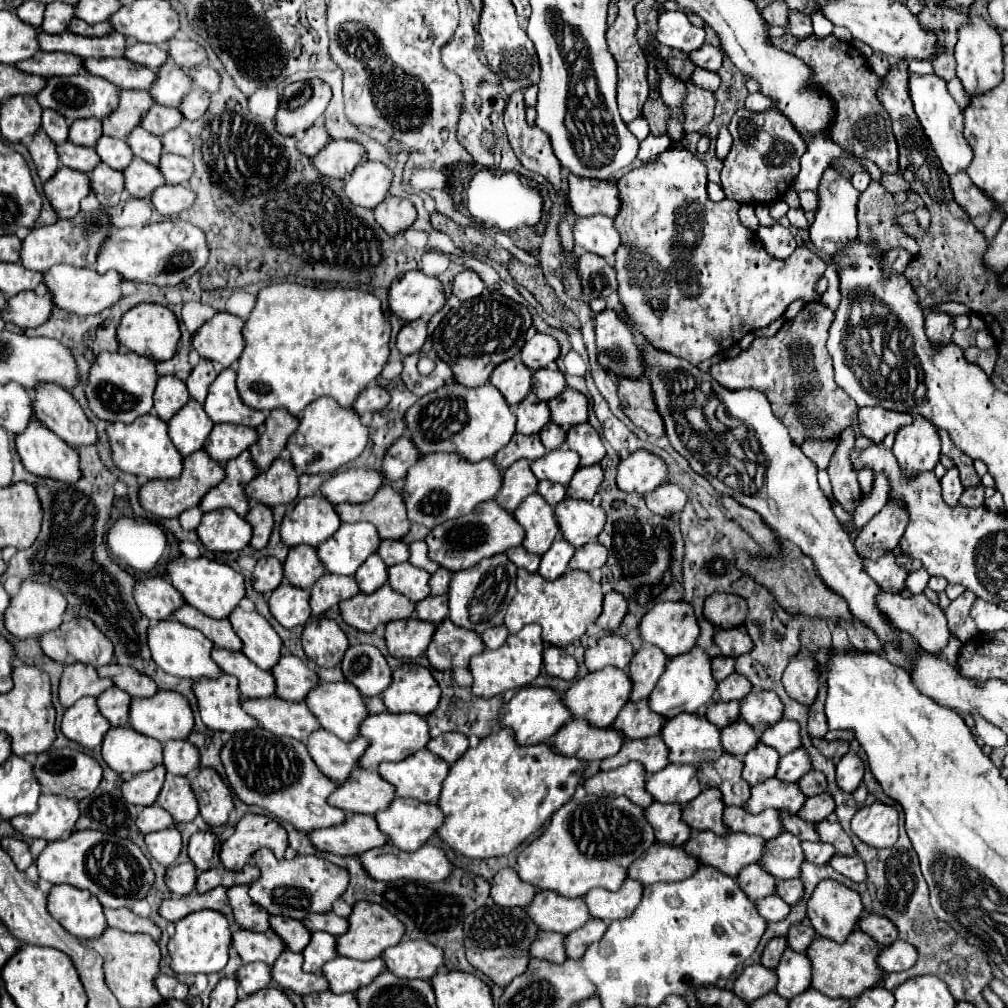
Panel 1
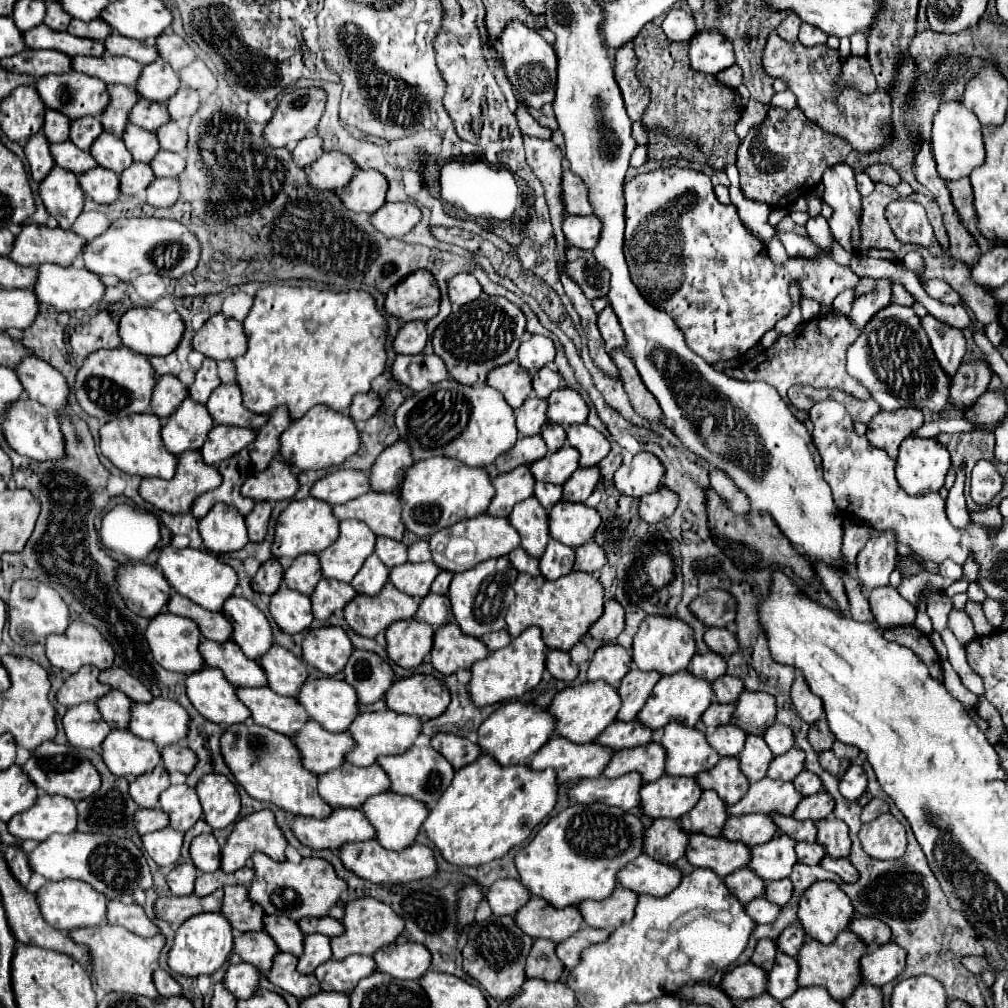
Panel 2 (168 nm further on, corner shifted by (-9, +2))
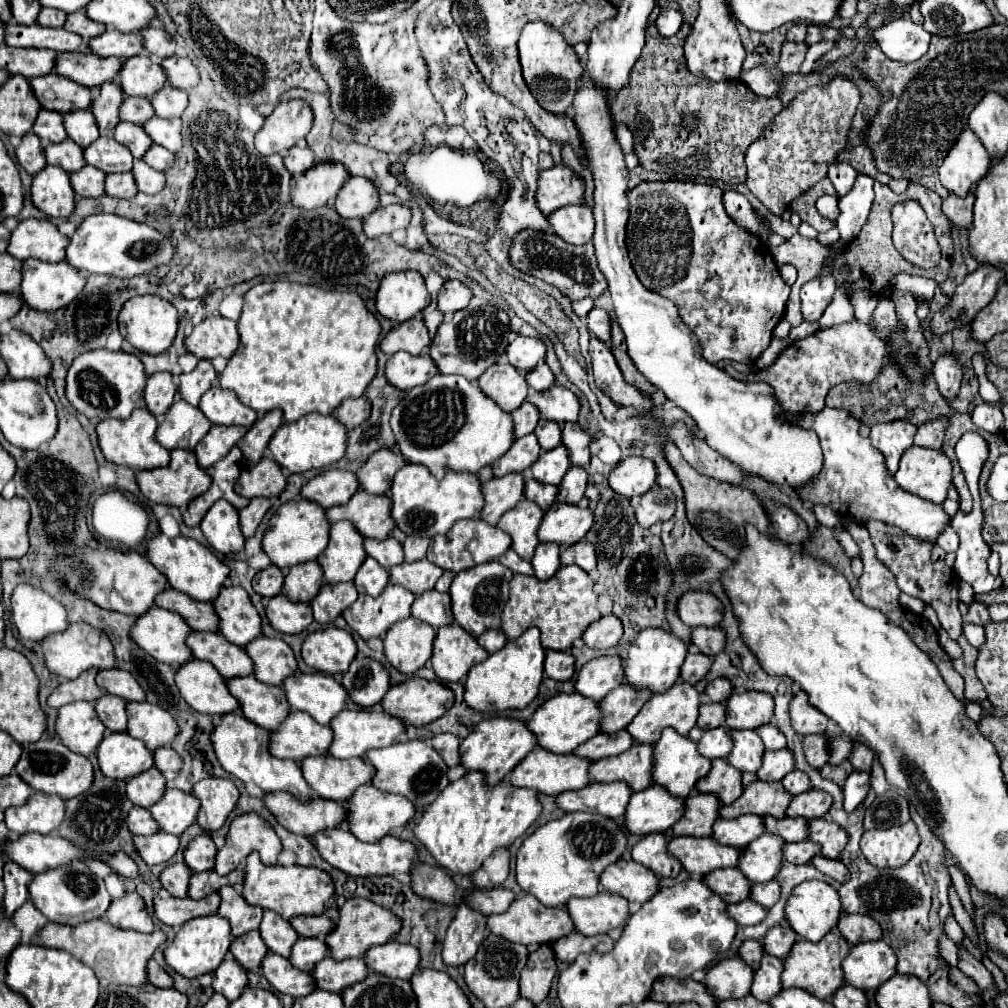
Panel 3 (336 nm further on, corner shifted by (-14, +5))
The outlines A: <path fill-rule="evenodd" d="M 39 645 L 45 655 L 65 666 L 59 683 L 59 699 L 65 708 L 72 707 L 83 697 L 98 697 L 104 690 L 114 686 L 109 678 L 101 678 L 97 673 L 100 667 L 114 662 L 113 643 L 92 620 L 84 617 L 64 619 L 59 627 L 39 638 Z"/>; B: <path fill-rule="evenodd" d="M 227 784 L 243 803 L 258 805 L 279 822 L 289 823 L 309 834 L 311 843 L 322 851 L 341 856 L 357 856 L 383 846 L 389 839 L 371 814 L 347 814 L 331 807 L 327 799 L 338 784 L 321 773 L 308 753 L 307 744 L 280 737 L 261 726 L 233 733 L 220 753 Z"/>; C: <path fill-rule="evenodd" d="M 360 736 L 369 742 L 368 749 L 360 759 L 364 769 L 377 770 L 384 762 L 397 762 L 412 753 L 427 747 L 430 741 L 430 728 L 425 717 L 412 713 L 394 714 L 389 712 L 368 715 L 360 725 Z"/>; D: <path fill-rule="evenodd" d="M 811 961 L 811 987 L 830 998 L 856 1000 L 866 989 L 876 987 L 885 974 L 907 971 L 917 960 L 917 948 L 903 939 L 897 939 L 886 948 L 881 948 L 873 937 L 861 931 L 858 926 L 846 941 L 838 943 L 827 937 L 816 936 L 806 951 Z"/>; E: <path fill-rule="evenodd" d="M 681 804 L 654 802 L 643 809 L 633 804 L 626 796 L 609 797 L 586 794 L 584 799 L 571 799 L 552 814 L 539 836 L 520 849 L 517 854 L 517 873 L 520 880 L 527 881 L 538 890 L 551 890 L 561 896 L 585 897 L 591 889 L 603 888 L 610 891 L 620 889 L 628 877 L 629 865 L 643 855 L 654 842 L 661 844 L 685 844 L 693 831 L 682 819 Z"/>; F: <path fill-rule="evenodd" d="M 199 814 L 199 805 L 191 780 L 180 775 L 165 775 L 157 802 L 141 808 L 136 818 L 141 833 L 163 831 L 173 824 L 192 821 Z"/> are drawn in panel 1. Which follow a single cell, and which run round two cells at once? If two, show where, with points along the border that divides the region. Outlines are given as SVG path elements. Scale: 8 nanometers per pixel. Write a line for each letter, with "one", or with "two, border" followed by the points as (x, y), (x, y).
A: two, border (65, 666), (73, 662), (83, 662), (91, 664), (96, 669)
B: two, border (348, 815), (343, 823), (315, 828), (310, 834)
C: one
D: two, border (882, 948), (876, 958), (876, 963), (885, 973)
E: two, border (645, 809), (645, 818), (652, 827), (657, 841)
F: two, border (156, 802), (167, 810), (174, 823)

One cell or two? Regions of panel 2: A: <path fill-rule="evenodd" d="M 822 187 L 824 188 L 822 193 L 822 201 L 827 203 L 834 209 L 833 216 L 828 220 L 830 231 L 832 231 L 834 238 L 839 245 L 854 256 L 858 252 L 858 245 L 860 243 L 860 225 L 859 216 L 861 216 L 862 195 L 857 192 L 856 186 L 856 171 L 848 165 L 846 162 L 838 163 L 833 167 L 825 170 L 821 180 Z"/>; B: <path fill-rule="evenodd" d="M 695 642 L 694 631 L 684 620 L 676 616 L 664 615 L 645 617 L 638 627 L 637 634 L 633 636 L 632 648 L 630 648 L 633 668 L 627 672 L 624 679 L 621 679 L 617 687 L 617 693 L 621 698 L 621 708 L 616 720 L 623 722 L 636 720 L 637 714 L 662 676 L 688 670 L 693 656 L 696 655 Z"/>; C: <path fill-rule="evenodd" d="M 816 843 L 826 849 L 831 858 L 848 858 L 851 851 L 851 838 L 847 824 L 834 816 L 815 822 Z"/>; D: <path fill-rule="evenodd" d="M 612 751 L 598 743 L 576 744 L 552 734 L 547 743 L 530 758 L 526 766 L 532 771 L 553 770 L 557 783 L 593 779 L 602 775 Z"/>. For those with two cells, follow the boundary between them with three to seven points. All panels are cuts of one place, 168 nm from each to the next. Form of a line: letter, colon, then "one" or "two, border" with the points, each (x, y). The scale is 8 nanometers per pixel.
A: one
B: two, border (633, 667), (645, 671), (654, 670), (661, 676)
C: one
D: one

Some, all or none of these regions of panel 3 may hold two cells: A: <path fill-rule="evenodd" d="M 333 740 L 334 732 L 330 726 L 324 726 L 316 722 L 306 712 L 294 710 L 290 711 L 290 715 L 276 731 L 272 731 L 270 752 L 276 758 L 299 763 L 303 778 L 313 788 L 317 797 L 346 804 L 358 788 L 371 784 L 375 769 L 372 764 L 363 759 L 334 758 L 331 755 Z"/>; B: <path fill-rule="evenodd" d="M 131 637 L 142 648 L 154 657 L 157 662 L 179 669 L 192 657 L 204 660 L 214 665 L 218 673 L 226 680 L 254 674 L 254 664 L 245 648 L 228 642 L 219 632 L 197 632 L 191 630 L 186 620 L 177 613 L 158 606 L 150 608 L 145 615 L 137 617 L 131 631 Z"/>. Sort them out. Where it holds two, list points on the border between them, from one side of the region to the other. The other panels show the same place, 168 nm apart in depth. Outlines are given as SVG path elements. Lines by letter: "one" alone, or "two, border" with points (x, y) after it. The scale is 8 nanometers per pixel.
A: two, border (330, 755), (309, 756), (299, 763)
B: two, border (193, 631), (185, 639), (185, 643), (193, 656)

